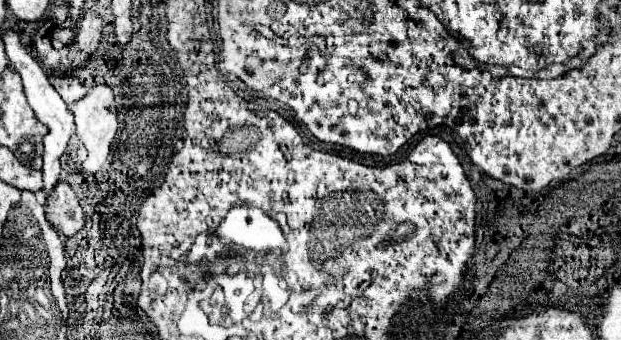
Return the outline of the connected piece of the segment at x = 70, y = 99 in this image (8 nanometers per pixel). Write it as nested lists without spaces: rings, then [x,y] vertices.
[[[47,74],[49,76],[49,82],[55,86],[55,90],[63,96],[63,100],[67,104],[73,104],[77,100],[81,100],[87,90],[85,86],[81,84],[81,80],[75,76],[75,74],[67,74],[67,76],[55,76],[55,74]]]

